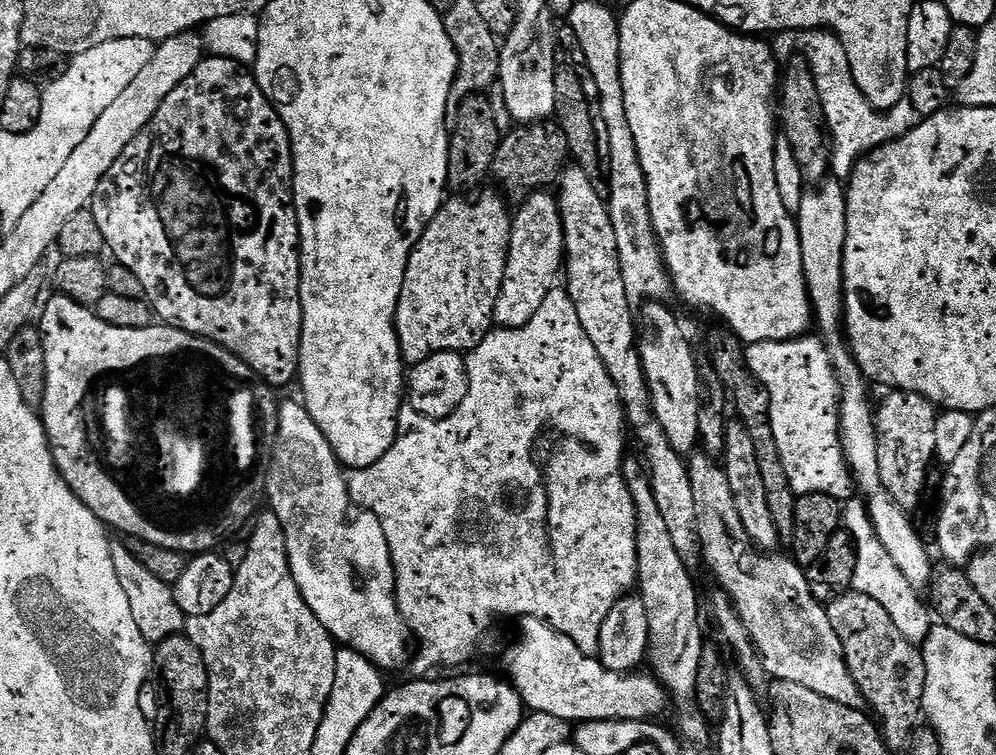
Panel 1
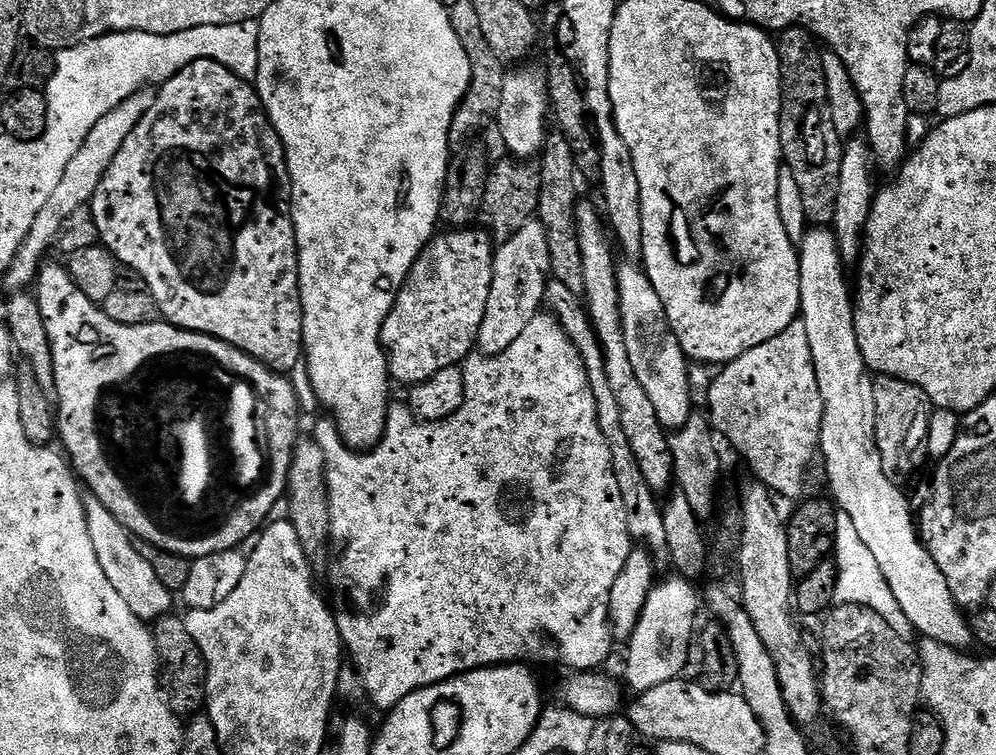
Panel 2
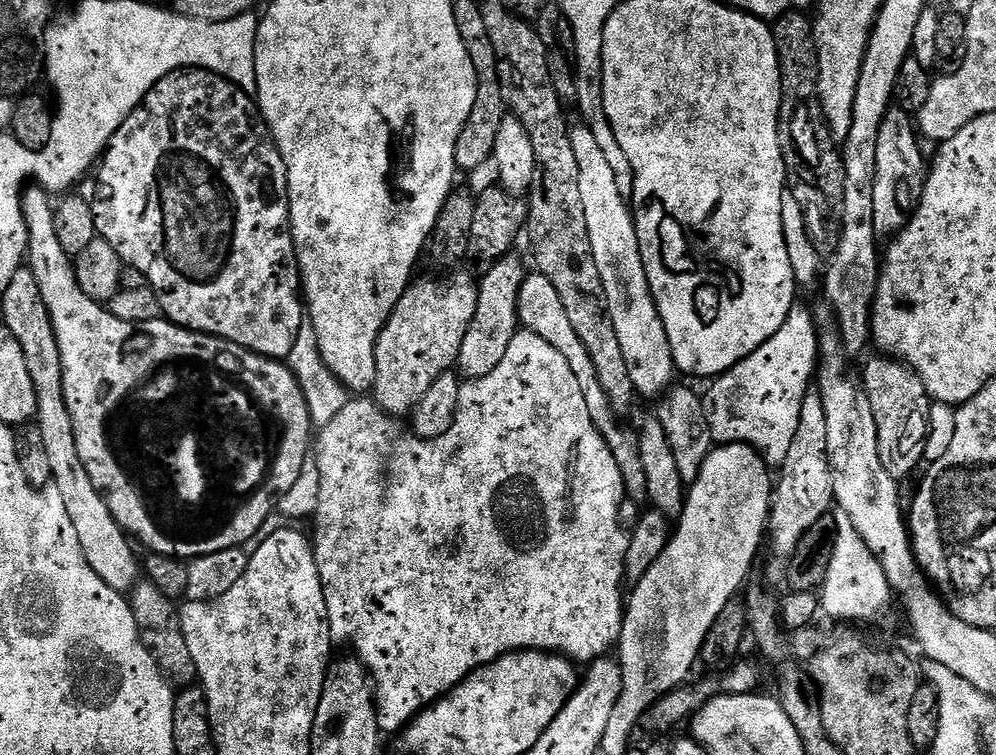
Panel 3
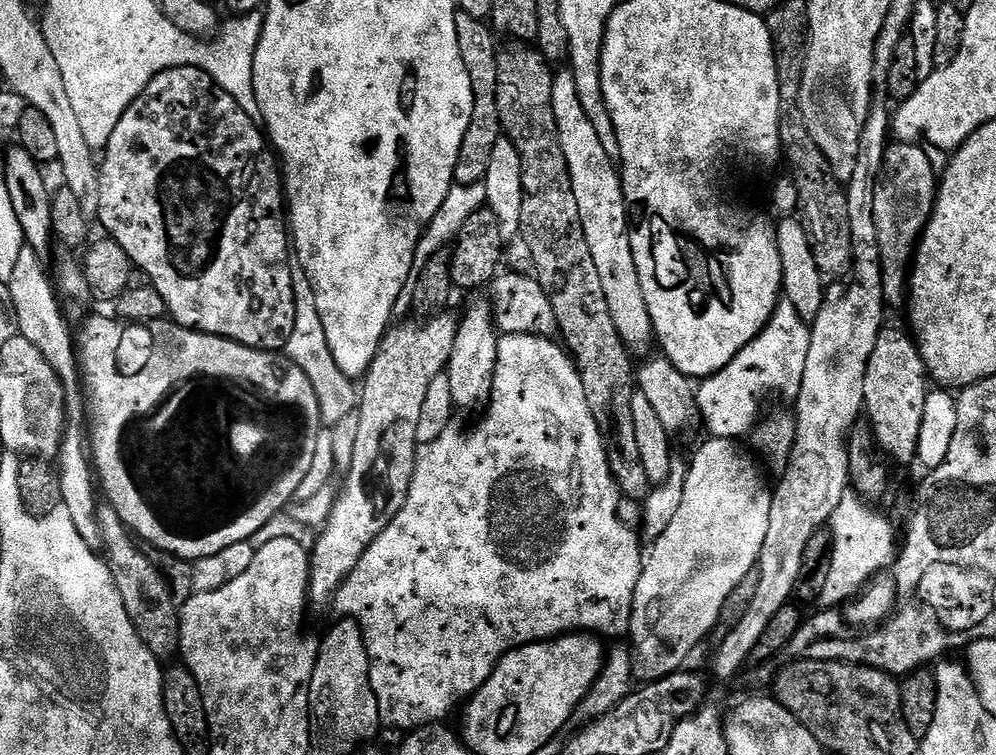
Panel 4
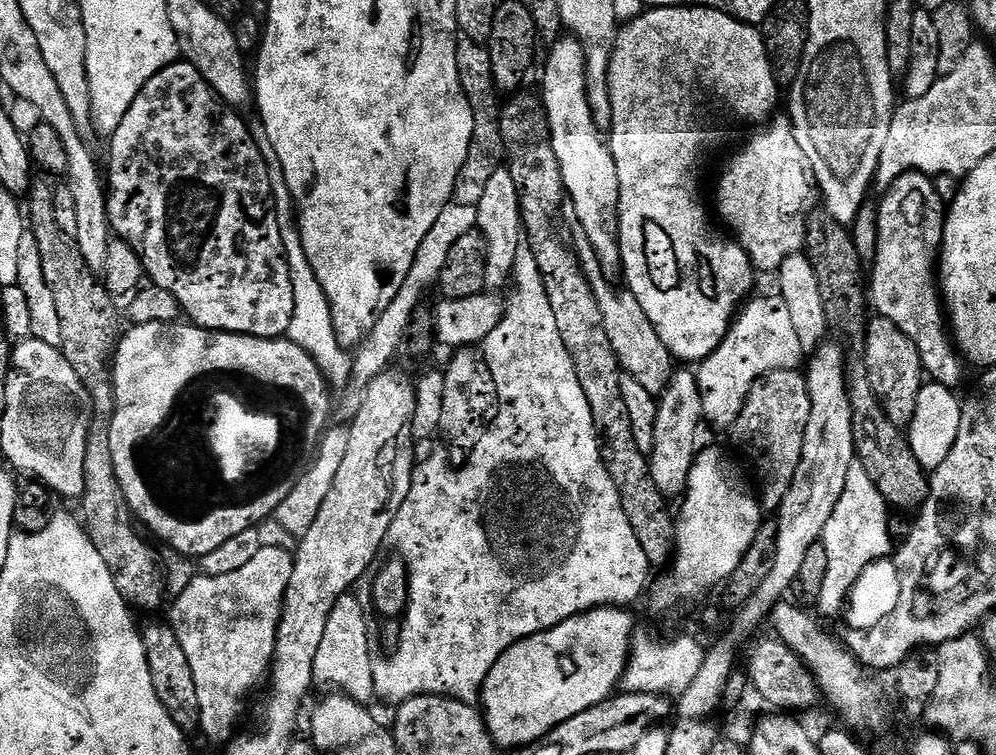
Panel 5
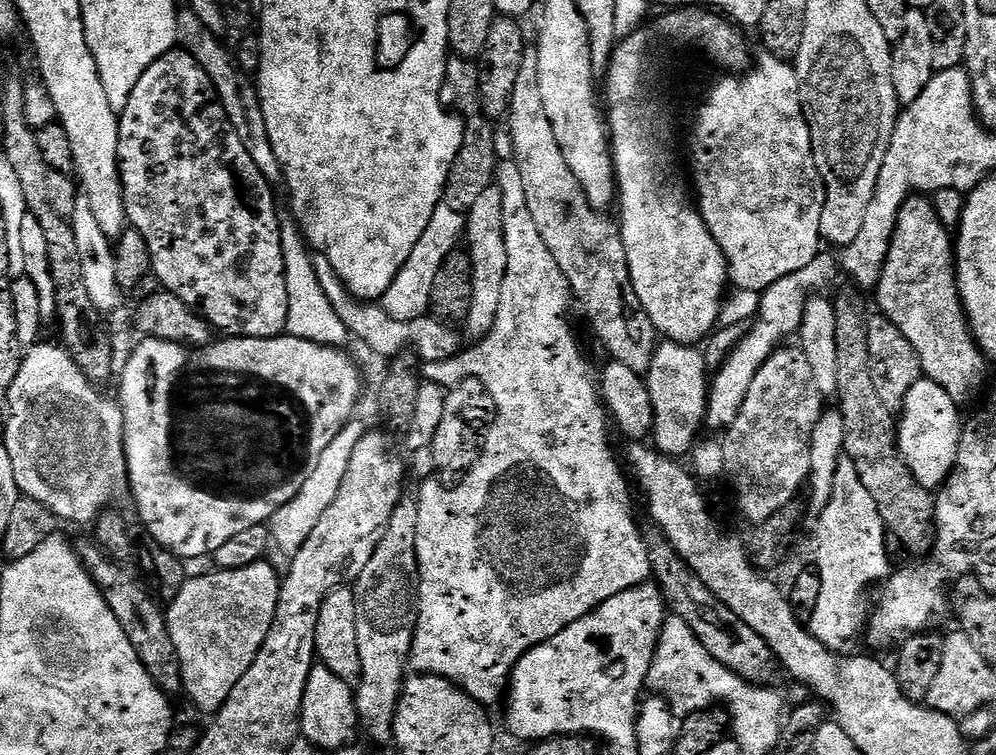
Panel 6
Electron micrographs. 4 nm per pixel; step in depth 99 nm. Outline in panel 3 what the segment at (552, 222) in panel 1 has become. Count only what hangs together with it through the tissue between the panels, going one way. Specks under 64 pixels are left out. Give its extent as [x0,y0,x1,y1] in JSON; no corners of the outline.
[458,254,526,378]

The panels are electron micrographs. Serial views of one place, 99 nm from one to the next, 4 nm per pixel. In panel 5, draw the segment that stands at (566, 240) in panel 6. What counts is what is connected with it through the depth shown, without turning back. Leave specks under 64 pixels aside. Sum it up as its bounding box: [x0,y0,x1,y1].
[574,238,674,398]

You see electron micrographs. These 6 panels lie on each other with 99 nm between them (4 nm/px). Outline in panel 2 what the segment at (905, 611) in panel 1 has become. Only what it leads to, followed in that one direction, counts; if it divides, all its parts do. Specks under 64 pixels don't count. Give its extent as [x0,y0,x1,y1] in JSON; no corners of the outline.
[833,510,916,643]

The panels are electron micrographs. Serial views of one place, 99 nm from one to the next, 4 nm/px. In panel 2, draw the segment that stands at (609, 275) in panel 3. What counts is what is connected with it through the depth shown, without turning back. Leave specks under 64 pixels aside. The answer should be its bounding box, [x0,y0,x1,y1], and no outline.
[616,263,694,430]

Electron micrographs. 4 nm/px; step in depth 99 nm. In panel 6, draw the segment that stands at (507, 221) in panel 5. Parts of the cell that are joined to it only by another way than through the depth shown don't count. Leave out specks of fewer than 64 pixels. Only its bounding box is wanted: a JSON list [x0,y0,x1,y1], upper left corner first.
[466,186,506,338]

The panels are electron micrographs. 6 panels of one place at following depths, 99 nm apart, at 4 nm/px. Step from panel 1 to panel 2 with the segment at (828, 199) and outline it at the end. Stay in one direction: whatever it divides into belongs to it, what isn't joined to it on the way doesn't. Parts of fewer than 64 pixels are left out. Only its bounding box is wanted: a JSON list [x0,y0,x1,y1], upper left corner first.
[798,226,974,650]

